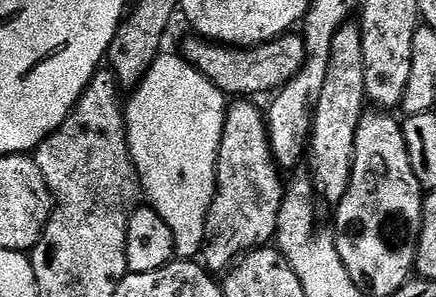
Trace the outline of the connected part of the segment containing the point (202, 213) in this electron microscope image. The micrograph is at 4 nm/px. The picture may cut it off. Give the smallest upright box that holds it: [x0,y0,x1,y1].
[126,54,229,261]

